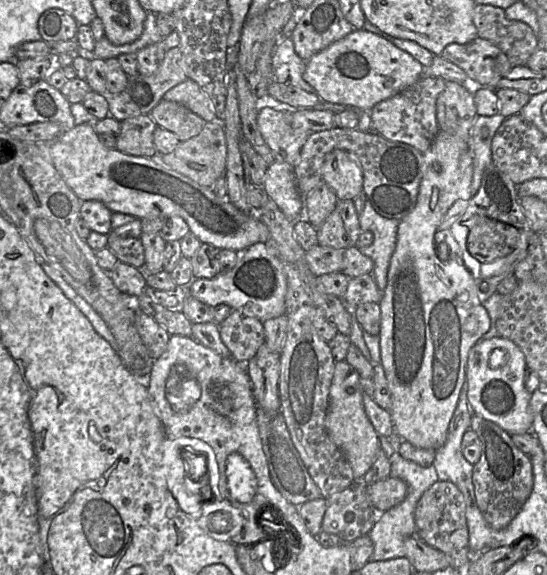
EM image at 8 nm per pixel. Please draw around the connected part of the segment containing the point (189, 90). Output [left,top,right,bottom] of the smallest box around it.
[163,78,216,122]

